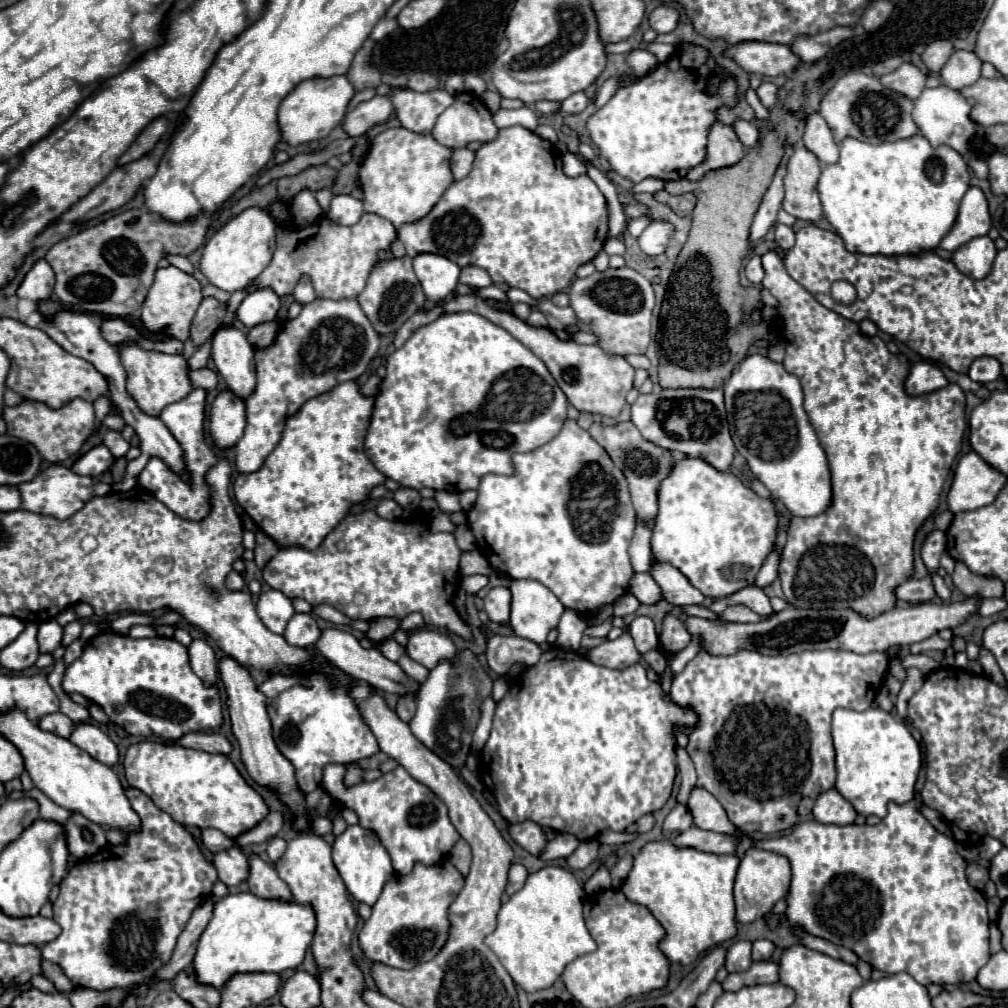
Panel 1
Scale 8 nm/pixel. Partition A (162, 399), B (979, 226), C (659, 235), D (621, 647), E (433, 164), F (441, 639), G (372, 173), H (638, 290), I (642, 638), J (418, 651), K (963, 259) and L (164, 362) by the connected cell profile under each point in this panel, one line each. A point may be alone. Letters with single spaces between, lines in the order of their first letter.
A L
B
C
D
E G
F J
H
I
K

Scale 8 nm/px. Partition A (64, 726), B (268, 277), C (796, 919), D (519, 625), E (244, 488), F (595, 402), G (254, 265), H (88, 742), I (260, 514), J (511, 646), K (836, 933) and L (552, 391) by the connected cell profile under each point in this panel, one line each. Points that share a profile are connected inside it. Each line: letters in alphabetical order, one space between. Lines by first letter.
A
B
C K
D
E I
F
G
H
J
L

